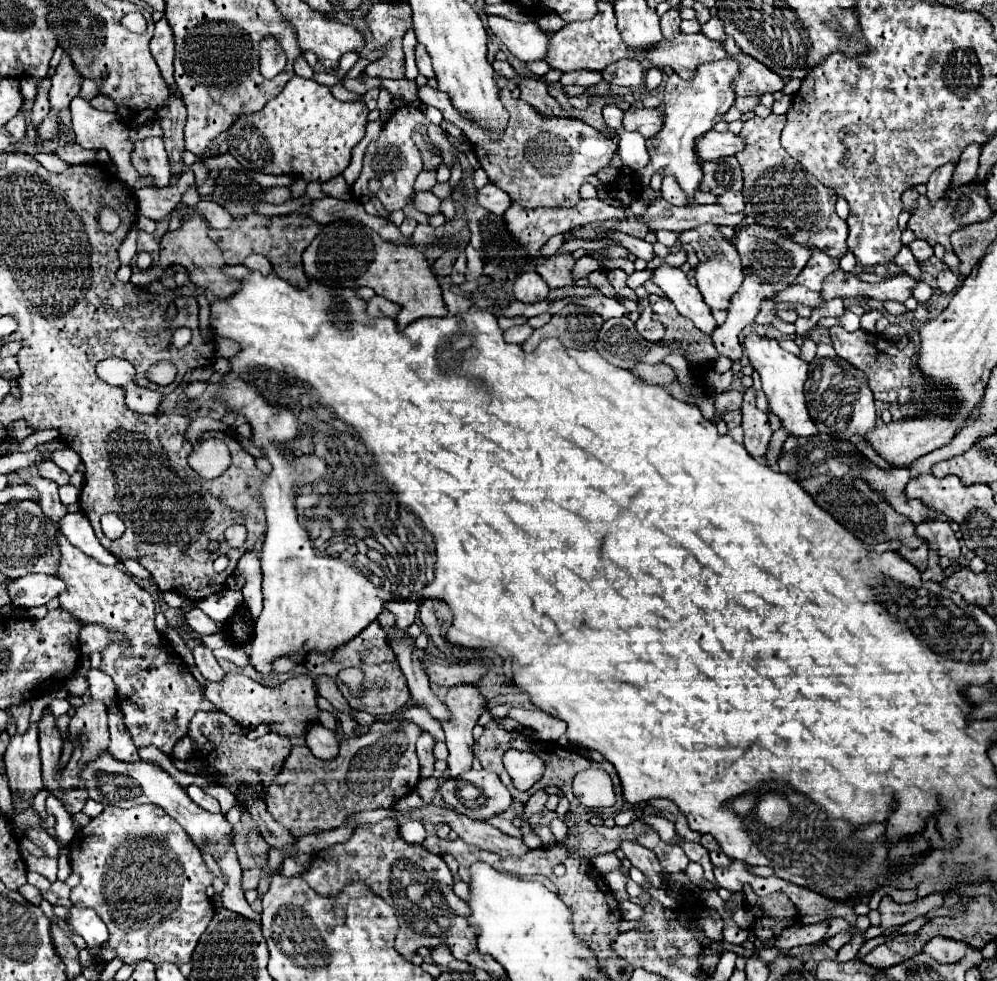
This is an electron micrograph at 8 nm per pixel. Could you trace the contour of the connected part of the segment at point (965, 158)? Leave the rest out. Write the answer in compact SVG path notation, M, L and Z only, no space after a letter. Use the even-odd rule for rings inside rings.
M969 145L963 151L961 161L955 167L955 173L953 173L953 179L951 179L951 187L967 185L969 181L975 179L977 167L979 167L979 155L981 155L981 147L979 145Z

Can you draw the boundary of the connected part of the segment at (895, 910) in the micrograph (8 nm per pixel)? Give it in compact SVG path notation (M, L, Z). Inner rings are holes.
M935 893L935 895L929 895L925 899L917 899L913 903L899 905L889 895L885 895L878 907L878 911L881 913L881 927L871 927L871 934L864 934L865 942L881 935L889 927L903 925L903 923L909 923L909 921L913 921L917 917L927 915L931 909L941 907L943 901L945 899L939 893Z

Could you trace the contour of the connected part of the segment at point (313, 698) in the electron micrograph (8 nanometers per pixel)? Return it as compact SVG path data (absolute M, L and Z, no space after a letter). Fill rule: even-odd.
M227 673L223 683L207 683L205 697L219 707L219 711L227 713L231 719L257 729L257 725L267 725L271 733L283 737L303 737L311 725L319 723L319 707L317 707L317 687L309 675L293 677L279 687L265 687L251 681L239 673Z

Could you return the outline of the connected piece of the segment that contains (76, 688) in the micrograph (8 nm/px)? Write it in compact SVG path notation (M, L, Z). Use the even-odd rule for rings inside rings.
M73 675L69 681L67 681L67 689L71 695L83 695L87 691L89 683L81 677L81 675Z

